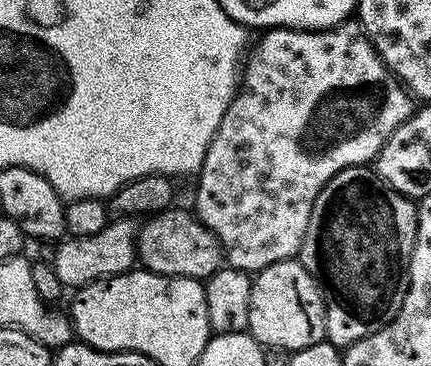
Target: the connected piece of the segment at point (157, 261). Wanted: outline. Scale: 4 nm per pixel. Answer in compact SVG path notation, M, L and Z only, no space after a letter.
M171 206L163 212L143 219L138 230L137 263L147 272L161 276L183 276L193 280L207 281L224 264L222 243L200 222L193 211L186 212L179 206Z

